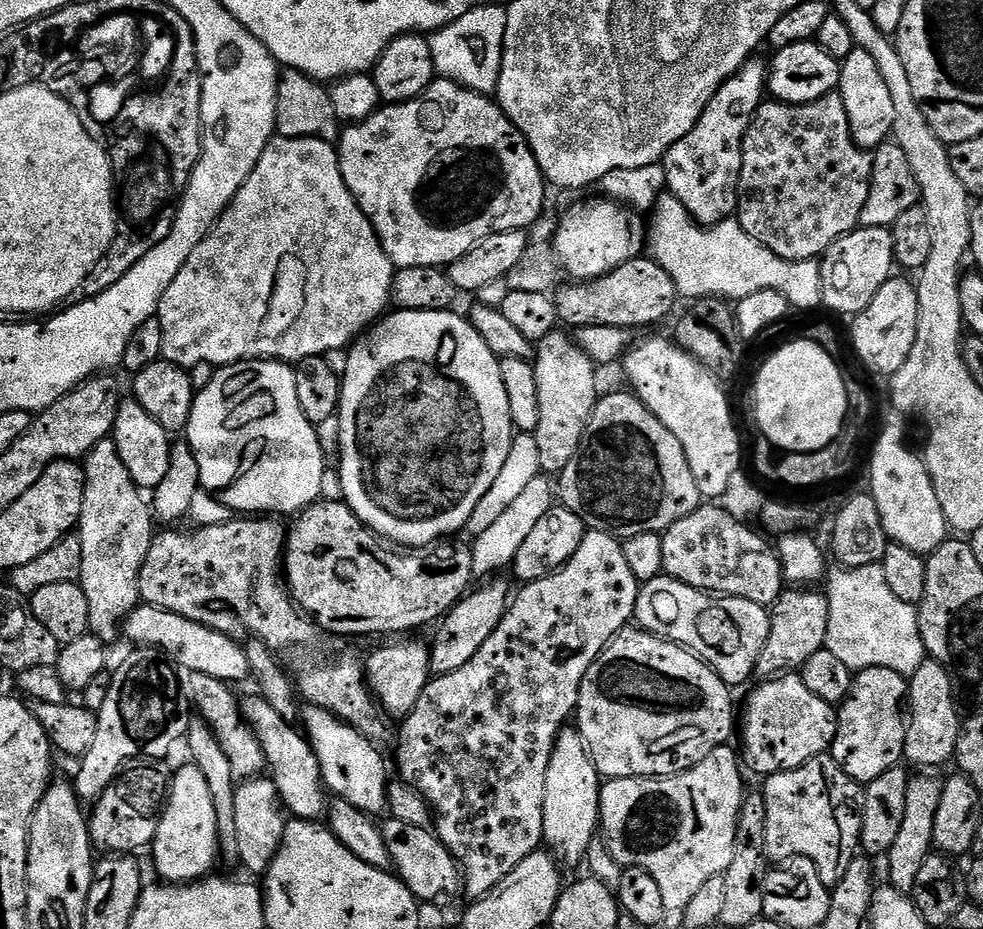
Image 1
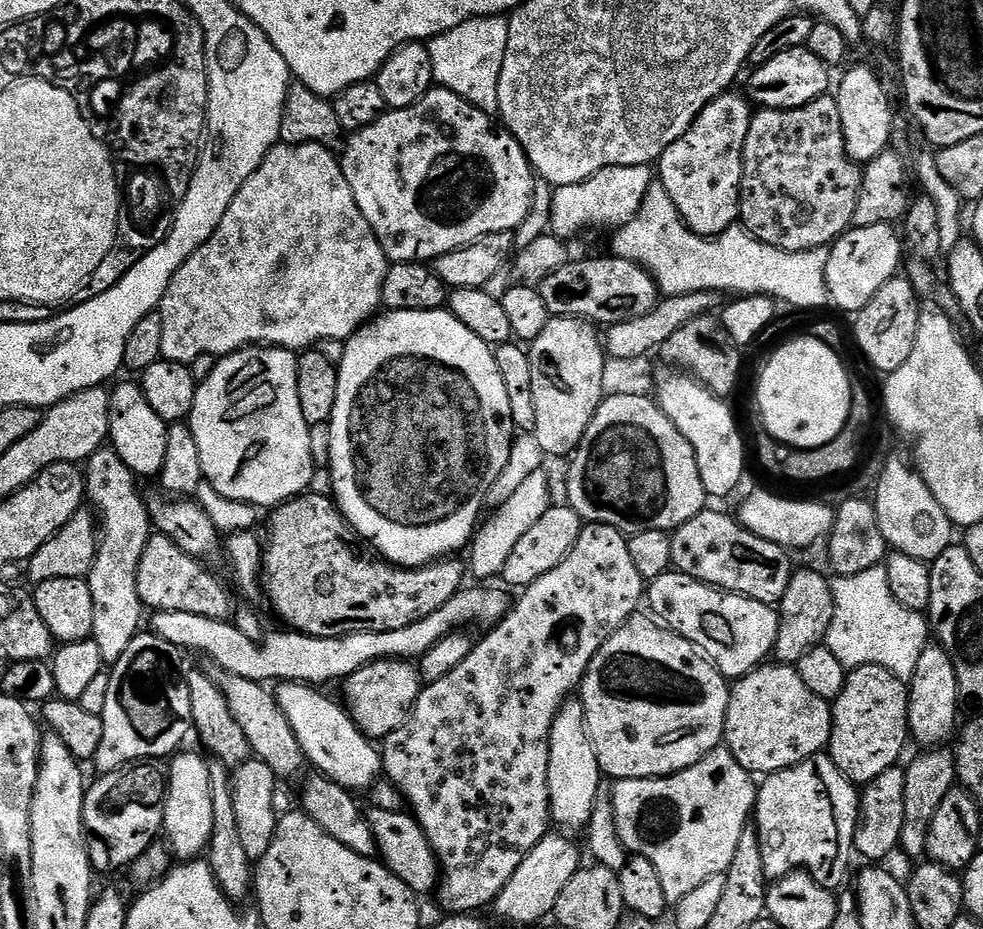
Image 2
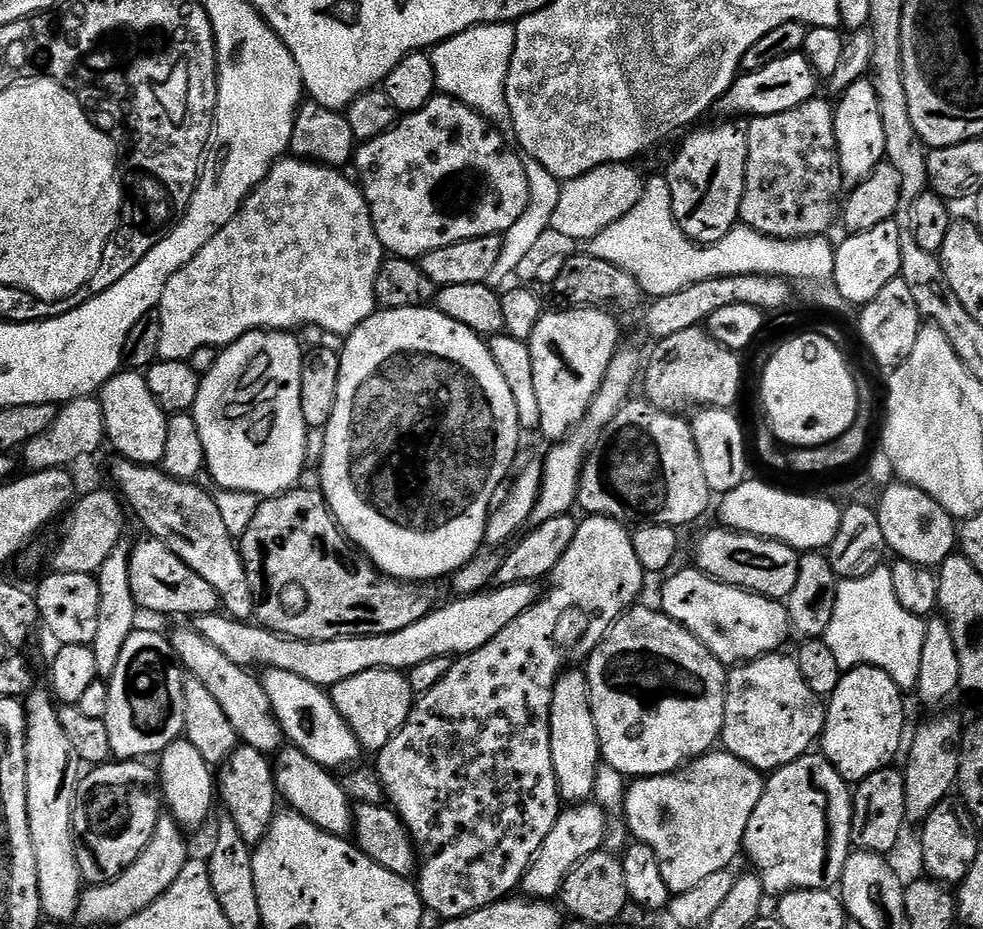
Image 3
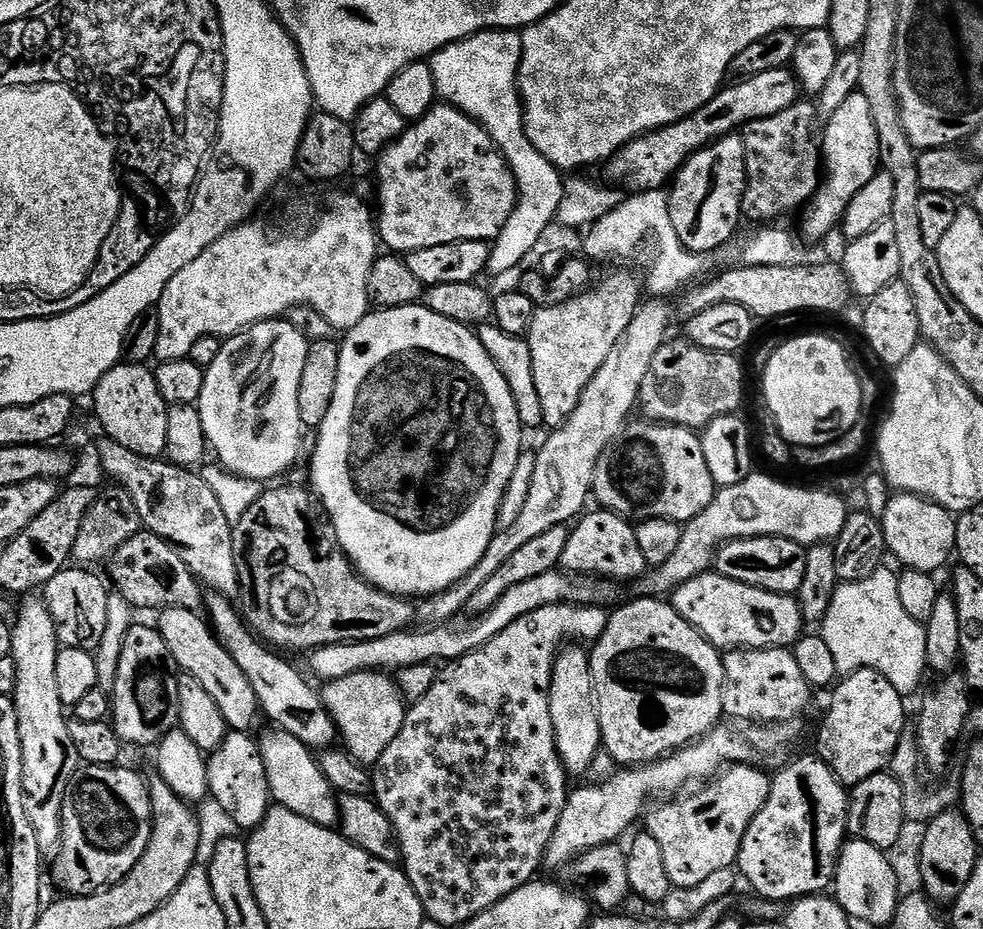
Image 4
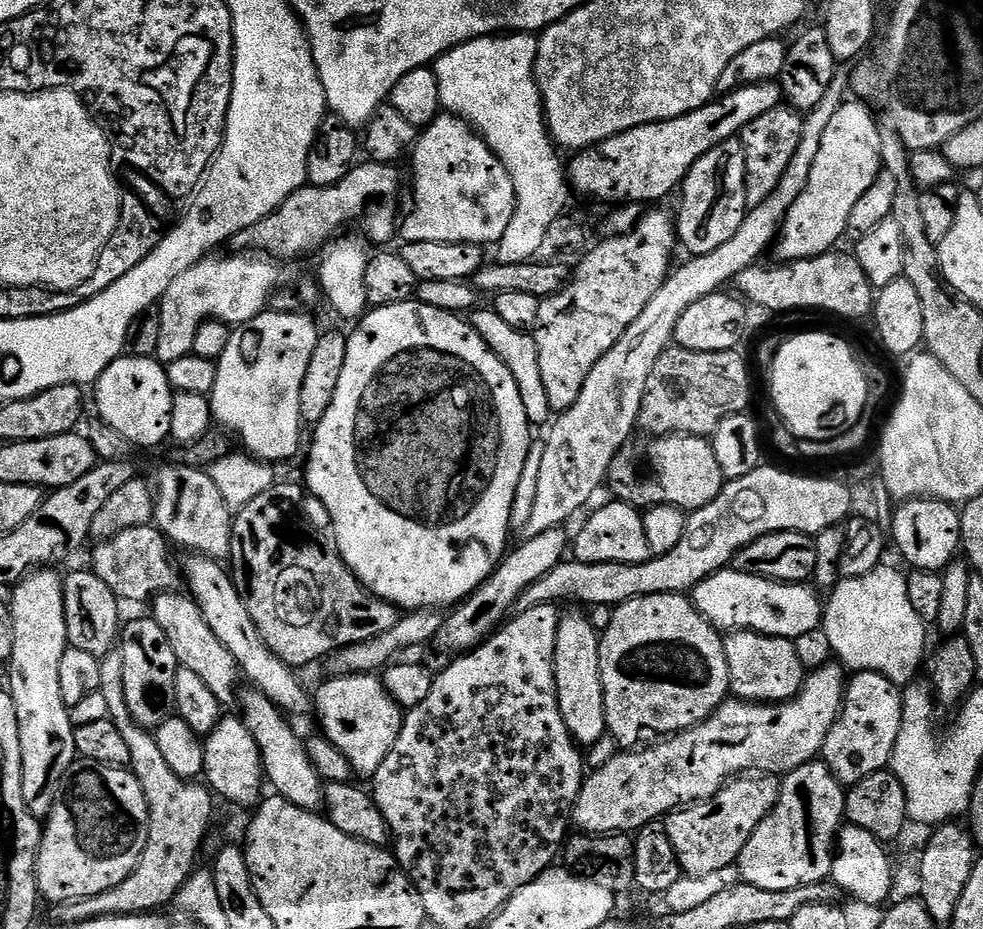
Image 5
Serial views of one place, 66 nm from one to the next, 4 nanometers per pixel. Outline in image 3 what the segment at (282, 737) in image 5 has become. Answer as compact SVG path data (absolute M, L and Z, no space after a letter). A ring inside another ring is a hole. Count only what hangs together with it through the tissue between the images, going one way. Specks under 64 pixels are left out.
M283 747L274 760L276 791L289 809L309 820L318 830L331 836L351 837L354 832L354 805L348 799L343 783L336 780L329 769L324 768L314 758L310 758L301 748Z

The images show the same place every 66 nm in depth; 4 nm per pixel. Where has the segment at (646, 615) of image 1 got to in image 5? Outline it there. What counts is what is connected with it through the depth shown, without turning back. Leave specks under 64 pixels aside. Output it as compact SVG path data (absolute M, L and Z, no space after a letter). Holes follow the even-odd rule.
M731 566L708 576L691 589L690 599L696 611L721 633L755 632L758 636L777 636L793 642L802 634L817 631L822 624L822 600L807 583L782 584L735 572Z

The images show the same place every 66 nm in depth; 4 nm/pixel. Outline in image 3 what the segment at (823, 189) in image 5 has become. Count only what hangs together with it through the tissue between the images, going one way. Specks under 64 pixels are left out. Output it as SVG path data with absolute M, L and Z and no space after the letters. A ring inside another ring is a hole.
M871 79L854 82L850 90L839 93L835 101L834 134L840 155L839 175L848 186L861 184L874 170L874 166L885 163L886 134L882 130L882 110L878 110L878 96L874 94Z

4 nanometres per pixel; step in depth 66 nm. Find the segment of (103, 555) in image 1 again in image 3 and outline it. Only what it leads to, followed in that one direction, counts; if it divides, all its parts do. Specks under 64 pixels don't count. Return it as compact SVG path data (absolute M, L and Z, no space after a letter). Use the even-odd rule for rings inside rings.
M127 543L114 546L114 550L106 562L102 562L100 571L95 573L98 582L98 634L90 647L94 650L94 662L98 666L97 677L107 680L114 674L114 666L118 666L118 658L122 655L122 646L126 646L126 638L137 631L136 599L130 590L130 548Z

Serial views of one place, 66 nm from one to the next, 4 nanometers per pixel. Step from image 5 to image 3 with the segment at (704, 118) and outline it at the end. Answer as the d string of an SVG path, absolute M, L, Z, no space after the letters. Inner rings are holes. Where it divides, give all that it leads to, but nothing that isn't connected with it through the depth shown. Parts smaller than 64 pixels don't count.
M803 51L778 58L778 62L770 62L770 66L762 66L762 70L744 72L737 75L736 80L728 87L728 92L721 96L714 105L714 112L720 118L751 118L766 114L782 114L786 110L794 110L802 102L813 99L817 95L816 71L810 66Z

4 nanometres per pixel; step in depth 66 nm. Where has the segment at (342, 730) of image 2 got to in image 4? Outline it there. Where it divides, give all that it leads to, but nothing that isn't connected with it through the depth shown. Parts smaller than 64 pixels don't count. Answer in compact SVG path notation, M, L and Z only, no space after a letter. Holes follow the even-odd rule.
M212 594L206 600L206 608L208 604L207 619L210 621L212 630L216 637L222 642L222 646L230 654L230 658L234 658L234 662L238 662L238 666L242 670L242 674L246 674L246 678L250 678L250 682L254 686L254 694L258 694L260 699L260 711L266 717L269 716L271 723L275 727L286 730L290 734L294 734L294 738L298 738L306 747L313 750L327 750L337 743L336 727L330 718L330 714L326 710L321 693L316 692L308 685L309 677L299 672L294 665L288 660L283 660L283 655L277 654L269 645L263 643L259 636L255 635L251 628L248 627L245 617L242 615L241 609L236 608L231 599L219 594Z

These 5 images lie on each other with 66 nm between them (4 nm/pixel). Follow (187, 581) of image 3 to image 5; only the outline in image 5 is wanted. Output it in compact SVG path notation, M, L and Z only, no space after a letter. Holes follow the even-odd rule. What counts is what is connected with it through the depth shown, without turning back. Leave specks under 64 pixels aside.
M152 524L122 530L122 534L109 540L101 540L95 547L90 570L98 574L98 578L102 578L102 582L106 582L106 586L110 586L110 590L114 590L114 594L121 601L148 602L161 592L173 591L177 587L176 583L181 583L181 573L168 557L169 541L165 540L159 528Z

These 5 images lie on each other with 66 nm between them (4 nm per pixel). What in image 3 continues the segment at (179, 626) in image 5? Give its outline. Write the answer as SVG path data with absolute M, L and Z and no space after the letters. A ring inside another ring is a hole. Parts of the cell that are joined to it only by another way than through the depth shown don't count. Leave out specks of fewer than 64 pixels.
M195 627L180 628L176 633L171 633L170 639L181 668L187 675L198 678L206 685L206 690L210 690L210 695L218 701L218 706L222 706L226 718L230 718L230 726L234 726L237 741L243 747L265 754L279 753L286 737L280 723L276 721L270 698L266 698L261 677L251 676L253 673L249 669L230 662L230 658L226 658L222 650L206 642L206 638L202 638L202 634L198 634Z

